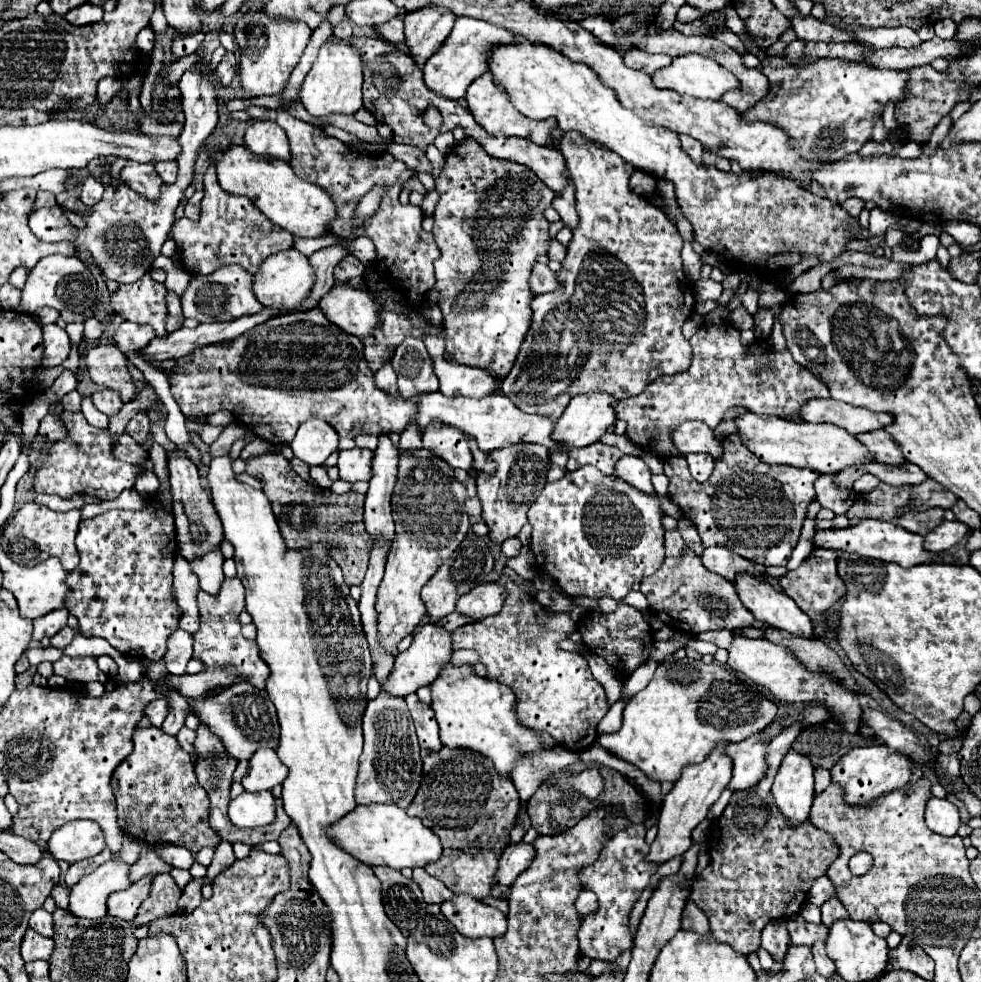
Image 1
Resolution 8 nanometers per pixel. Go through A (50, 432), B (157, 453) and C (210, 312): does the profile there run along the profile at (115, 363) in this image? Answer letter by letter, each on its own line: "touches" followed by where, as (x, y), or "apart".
A: apart
B: apart
C: apart

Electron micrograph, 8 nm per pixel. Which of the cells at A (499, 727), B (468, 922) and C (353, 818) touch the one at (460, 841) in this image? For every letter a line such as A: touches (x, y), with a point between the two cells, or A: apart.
A: touches (481, 754)
B: touches (466, 894)
C: touches (432, 831)

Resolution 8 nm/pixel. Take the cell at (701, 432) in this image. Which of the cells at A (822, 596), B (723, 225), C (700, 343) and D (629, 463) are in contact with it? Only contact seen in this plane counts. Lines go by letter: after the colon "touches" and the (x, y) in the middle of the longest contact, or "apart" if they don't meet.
A: apart
B: apart
C: touches (682, 422)
D: apart

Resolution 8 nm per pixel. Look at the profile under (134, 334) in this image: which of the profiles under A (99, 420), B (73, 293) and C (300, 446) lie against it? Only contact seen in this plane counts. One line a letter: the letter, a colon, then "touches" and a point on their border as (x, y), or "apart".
A: apart
B: apart
C: apart

